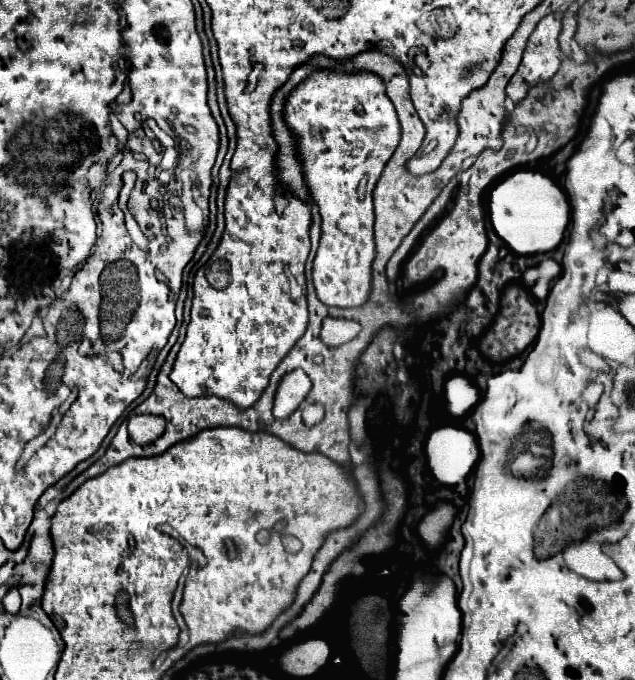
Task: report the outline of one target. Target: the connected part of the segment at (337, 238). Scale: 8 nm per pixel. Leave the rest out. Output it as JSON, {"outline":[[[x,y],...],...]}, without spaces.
{"outline":[[[370,72],[342,73],[340,76],[354,76],[354,86],[360,92],[376,92],[370,94],[370,98],[374,96],[376,104],[362,104],[366,110],[376,112],[378,116],[378,130],[362,130],[362,132],[340,132],[340,134],[330,134],[326,138],[312,138],[312,128],[308,128],[308,88],[312,88],[312,84],[308,84],[308,80],[304,80],[296,90],[292,90],[292,94],[286,100],[286,108],[284,108],[284,118],[290,124],[292,132],[296,132],[298,136],[298,154],[302,160],[302,168],[304,168],[304,176],[310,188],[312,198],[316,200],[318,208],[320,208],[321,236],[314,258],[314,266],[312,266],[312,280],[314,280],[314,288],[316,288],[316,296],[322,304],[326,306],[338,306],[338,308],[356,308],[362,306],[368,296],[370,296],[370,286],[372,286],[372,262],[376,256],[376,246],[374,246],[374,206],[372,206],[372,192],[374,186],[386,166],[386,162],[390,160],[392,152],[398,146],[398,116],[394,110],[394,104],[386,95],[384,83],[376,74]]]}

